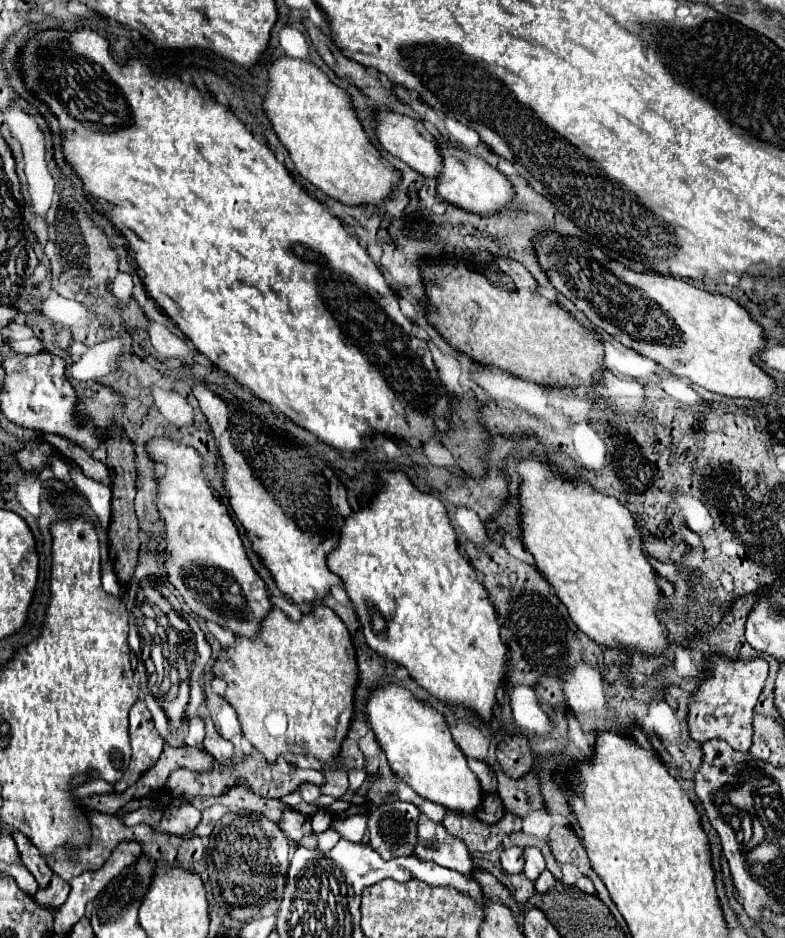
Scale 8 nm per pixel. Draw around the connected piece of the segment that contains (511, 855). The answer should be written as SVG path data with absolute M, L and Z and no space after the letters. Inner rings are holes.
M508 846L508 848L504 848L500 860L502 860L502 868L508 874L516 874L516 872L524 870L524 850L520 846Z

